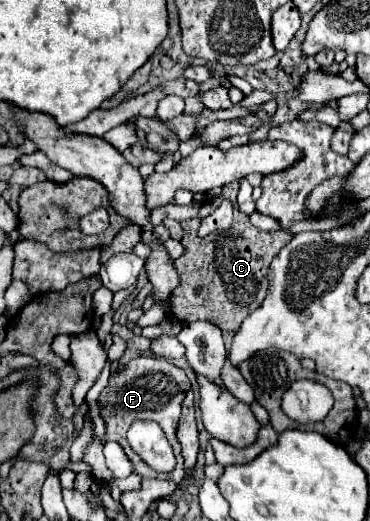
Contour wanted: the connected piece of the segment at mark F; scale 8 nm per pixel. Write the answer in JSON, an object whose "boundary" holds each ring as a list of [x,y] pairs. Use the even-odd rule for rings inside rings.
{"boundary":[[[141,356],[141,358],[127,362],[117,374],[109,378],[109,386],[101,394],[103,418],[107,422],[107,440],[115,440],[115,442],[127,440],[127,430],[135,420],[155,420],[167,434],[169,444],[173,446],[175,456],[177,456],[175,468],[163,474],[163,478],[175,480],[179,484],[185,476],[185,468],[183,468],[181,442],[177,440],[177,428],[179,428],[179,418],[181,418],[181,406],[189,390],[191,390],[191,384],[185,372],[177,372],[177,370],[169,372],[167,360]]]}

